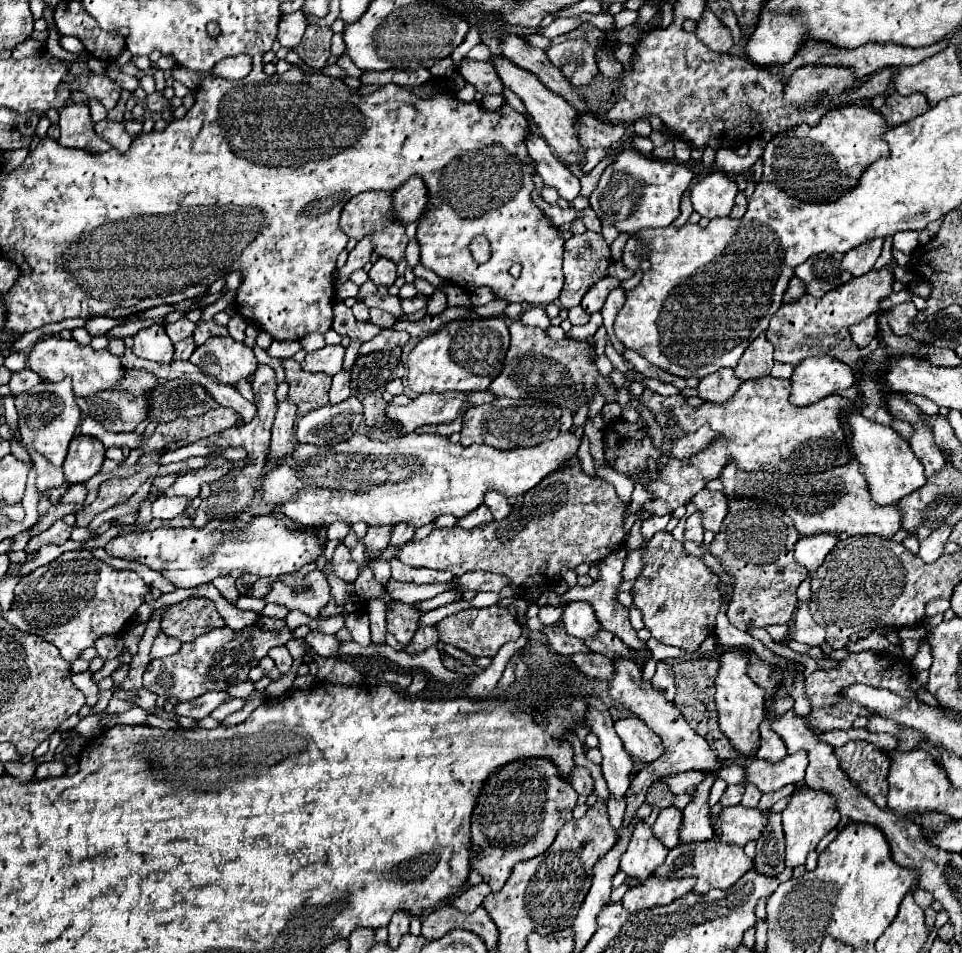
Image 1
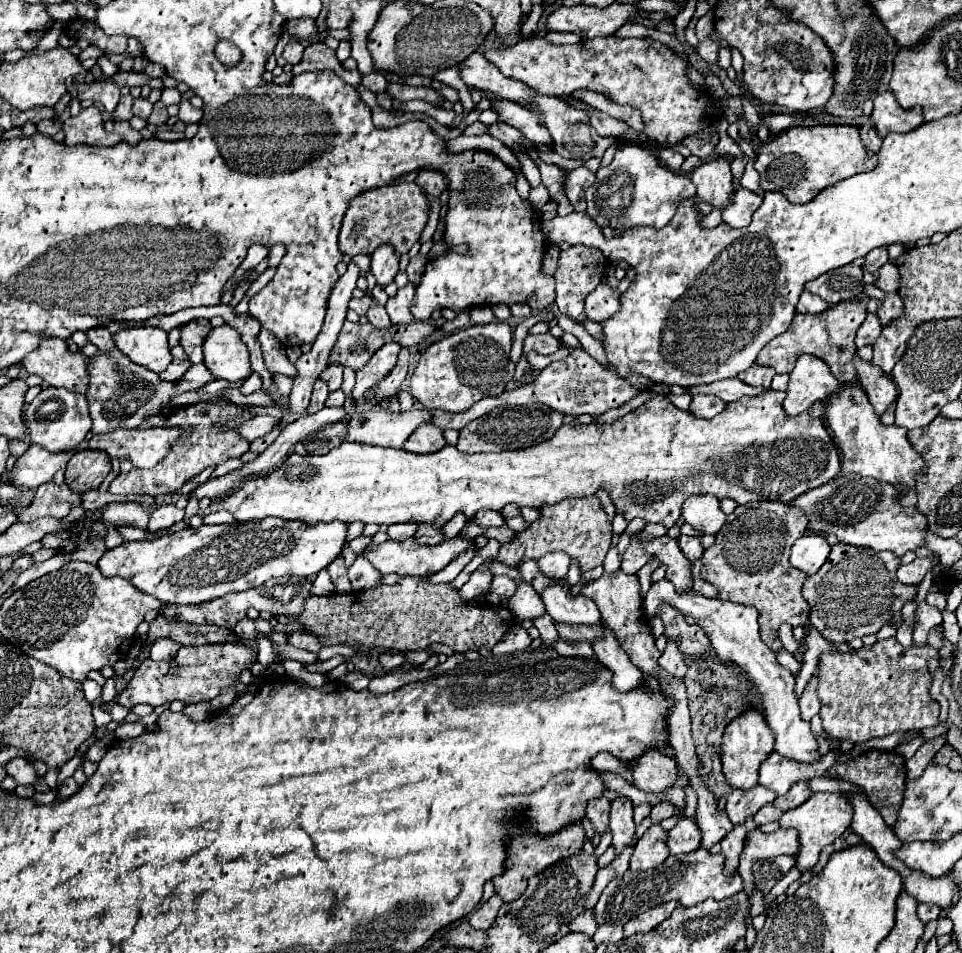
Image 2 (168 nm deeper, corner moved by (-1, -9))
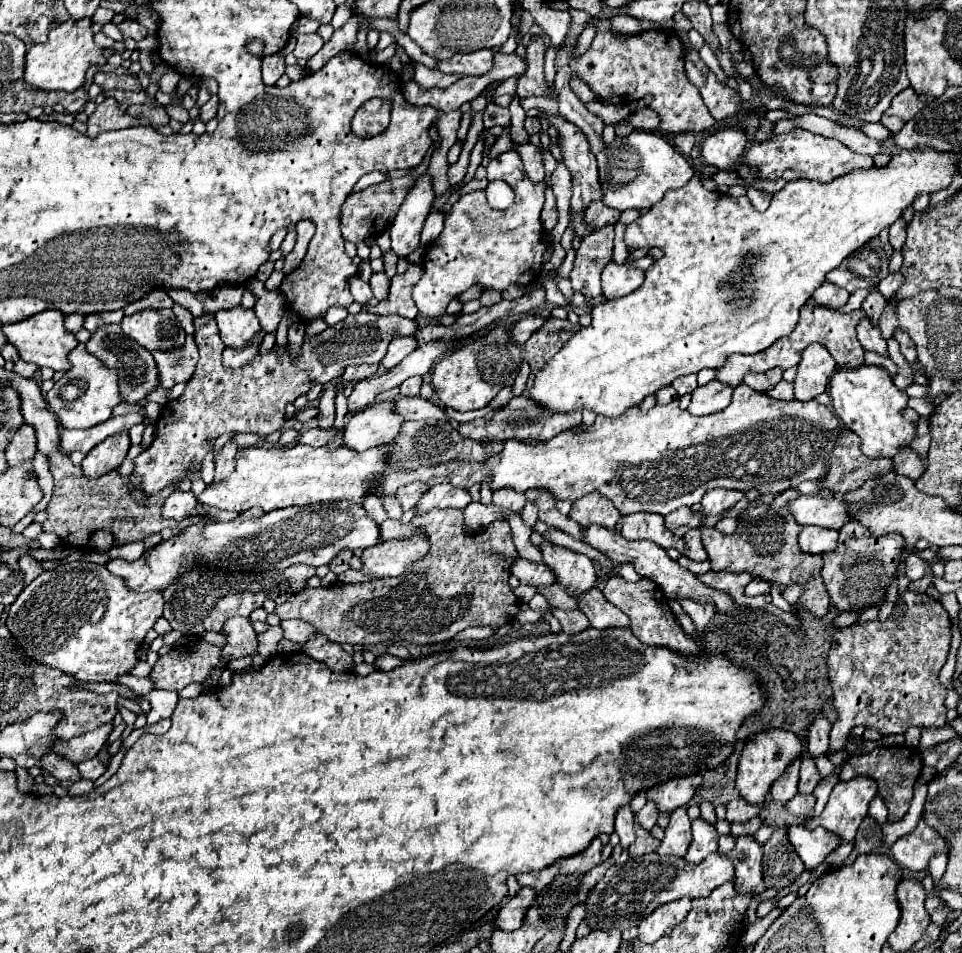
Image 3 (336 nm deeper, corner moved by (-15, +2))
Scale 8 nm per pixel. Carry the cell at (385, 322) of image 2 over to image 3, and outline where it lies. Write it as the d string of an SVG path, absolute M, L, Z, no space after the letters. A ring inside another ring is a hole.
M372 273L370 277L370 287L372 287L372 293L378 301L384 301L386 295L388 295L388 289L390 289L390 279L386 277L386 273Z

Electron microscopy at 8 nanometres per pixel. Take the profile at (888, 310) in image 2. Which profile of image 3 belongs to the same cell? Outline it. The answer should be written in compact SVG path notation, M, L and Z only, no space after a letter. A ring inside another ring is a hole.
M898 271L898 273L890 273L886 279L882 279L882 283L878 285L878 289L880 289L880 293L886 297L886 299L890 299L898 289L900 289L900 283L904 281L904 277L902 277L902 273Z

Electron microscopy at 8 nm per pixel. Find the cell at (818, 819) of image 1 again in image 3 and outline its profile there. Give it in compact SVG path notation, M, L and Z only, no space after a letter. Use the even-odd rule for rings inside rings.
M856 777L852 781L840 781L822 811L820 817L806 823L808 829L824 827L846 841L854 841L862 819L868 815L868 805L876 797L876 781L868 777Z

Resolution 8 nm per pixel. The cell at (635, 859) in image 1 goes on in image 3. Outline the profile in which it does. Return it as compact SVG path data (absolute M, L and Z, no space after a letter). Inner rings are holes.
M684 807L672 811L670 815L670 823L666 827L666 837L662 841L662 845L658 847L660 855L674 855L674 857L684 857L690 841L692 841L692 831L690 831L690 817L686 813Z

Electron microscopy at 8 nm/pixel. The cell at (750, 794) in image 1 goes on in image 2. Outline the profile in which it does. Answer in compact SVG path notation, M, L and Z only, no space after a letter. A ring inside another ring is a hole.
M766 804L766 806L762 806L752 818L754 818L754 822L756 822L758 826L762 826L768 822L772 822L772 820L778 820L780 816L782 816L780 810L776 810L772 804Z

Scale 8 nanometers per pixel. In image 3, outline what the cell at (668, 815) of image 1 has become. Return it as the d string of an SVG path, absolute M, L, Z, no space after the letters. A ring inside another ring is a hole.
M696 819L696 821L692 821L692 835L694 835L694 839L692 839L690 849L688 849L684 859L692 865L698 865L710 853L718 851L718 833L704 819Z

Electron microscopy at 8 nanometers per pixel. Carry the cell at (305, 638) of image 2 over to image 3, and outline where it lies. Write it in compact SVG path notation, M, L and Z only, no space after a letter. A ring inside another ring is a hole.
M282 621L280 627L284 629L284 639L292 641L292 643L304 643L304 639L308 635L314 635L316 631L312 631L304 621Z

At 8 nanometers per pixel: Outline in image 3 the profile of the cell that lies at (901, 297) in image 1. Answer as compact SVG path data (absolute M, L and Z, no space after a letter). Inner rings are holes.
M828 281L822 283L822 285L814 291L814 295L812 295L812 299L814 299L818 305L830 307L830 309L840 309L840 307L844 307L846 301L848 301L848 297L850 297L848 291L844 291L844 289L838 287L838 285L832 285L832 283L828 283Z

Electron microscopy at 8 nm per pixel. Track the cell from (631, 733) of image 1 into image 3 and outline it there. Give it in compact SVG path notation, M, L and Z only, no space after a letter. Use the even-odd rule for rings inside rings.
M692 775L688 779L672 779L660 787L654 787L652 791L646 791L646 799L656 803L658 813L672 813L674 809L684 807L692 799L700 783L700 775Z

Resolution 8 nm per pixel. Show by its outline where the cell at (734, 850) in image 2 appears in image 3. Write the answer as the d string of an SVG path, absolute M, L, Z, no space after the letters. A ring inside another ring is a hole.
M738 837L734 851L728 853L732 865L734 865L734 883L736 893L762 893L764 881L762 881L762 845L754 841L754 837Z

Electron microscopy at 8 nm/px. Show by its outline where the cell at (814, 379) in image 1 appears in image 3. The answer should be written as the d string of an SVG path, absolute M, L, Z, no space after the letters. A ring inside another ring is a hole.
M810 345L804 349L798 363L798 373L794 379L794 395L798 401L810 401L824 393L832 373L836 371L836 361L826 347Z

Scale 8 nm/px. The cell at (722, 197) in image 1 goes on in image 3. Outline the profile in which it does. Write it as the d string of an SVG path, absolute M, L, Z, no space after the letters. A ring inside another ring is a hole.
M724 127L702 143L702 157L716 169L734 169L748 145L746 133L740 127Z

